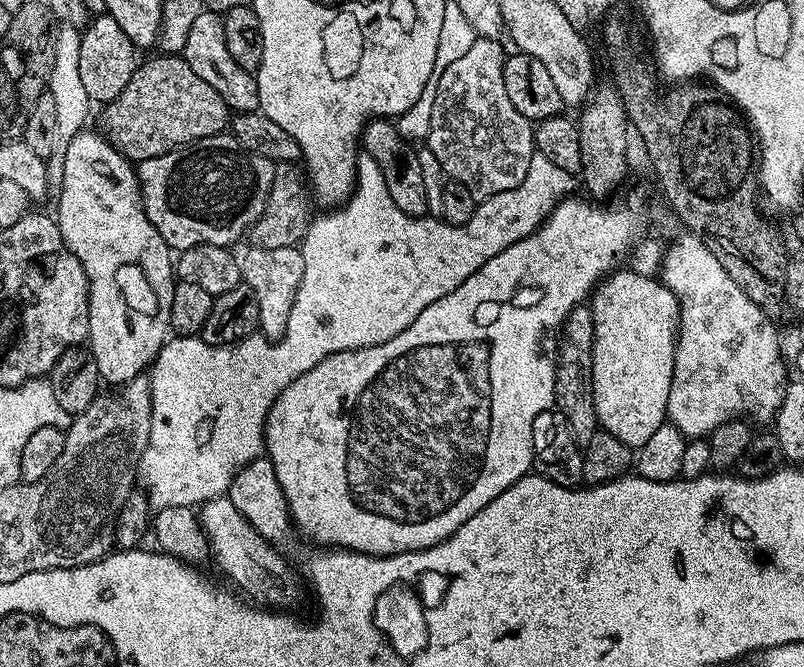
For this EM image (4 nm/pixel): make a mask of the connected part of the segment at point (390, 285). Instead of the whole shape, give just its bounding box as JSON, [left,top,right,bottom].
[136,151,578,510]

